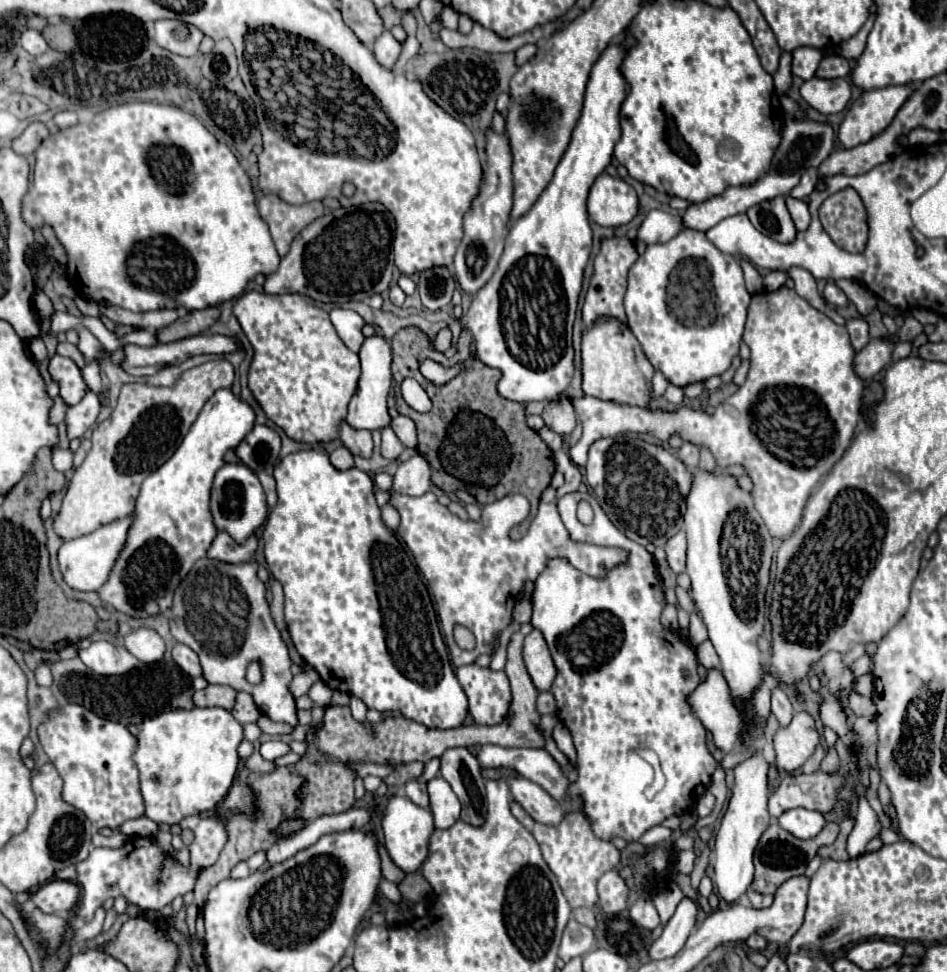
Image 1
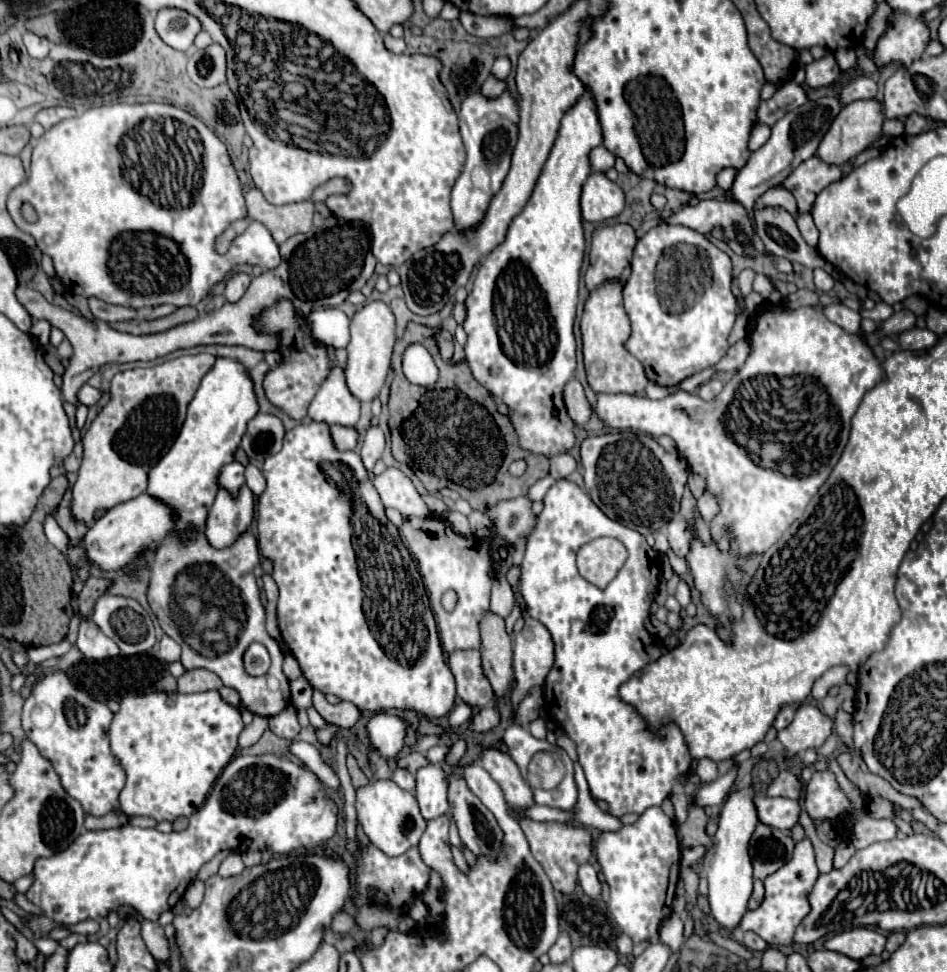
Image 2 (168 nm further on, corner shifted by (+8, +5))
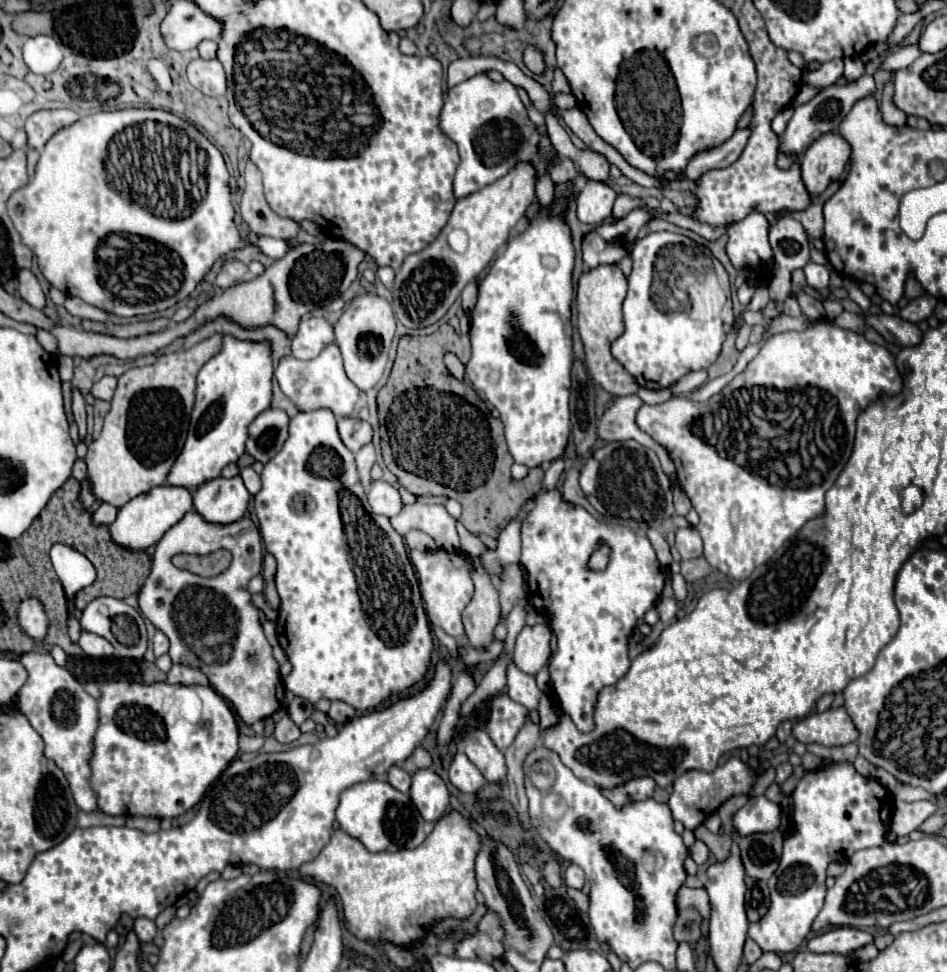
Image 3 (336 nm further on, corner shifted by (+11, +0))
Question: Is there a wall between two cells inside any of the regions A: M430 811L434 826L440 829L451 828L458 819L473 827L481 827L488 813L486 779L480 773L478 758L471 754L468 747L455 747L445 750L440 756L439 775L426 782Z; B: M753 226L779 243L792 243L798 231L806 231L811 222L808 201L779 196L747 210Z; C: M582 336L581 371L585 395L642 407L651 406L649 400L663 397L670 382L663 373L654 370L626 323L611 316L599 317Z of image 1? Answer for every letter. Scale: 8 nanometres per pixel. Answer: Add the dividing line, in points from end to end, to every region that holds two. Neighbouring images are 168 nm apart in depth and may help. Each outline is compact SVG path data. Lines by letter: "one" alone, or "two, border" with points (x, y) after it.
A: two, border (439, 775), (448, 783), (460, 803), (460, 818)
B: two, border (786, 197), (785, 205), (797, 231)
C: two, border (656, 371), (650, 379), (650, 388), (654, 398)

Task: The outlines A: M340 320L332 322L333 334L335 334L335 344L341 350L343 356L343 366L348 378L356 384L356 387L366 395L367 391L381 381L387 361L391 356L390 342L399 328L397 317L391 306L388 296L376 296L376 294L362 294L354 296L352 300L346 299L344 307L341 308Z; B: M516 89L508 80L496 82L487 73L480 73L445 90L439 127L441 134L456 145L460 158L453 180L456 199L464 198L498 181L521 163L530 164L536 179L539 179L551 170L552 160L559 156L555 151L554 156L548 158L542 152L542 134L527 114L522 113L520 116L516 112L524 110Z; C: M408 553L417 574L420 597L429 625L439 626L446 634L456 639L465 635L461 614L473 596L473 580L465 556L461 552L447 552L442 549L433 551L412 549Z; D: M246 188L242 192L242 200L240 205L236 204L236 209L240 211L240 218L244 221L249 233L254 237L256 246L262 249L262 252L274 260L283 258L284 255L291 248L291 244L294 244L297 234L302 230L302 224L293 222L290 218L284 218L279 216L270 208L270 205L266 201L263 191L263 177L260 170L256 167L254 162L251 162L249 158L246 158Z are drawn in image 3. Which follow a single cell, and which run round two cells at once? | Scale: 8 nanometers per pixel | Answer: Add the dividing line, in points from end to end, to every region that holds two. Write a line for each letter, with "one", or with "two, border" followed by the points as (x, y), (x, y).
A: one
B: one
C: one
D: two, border (254, 237), (276, 237), (285, 239), (290, 244)

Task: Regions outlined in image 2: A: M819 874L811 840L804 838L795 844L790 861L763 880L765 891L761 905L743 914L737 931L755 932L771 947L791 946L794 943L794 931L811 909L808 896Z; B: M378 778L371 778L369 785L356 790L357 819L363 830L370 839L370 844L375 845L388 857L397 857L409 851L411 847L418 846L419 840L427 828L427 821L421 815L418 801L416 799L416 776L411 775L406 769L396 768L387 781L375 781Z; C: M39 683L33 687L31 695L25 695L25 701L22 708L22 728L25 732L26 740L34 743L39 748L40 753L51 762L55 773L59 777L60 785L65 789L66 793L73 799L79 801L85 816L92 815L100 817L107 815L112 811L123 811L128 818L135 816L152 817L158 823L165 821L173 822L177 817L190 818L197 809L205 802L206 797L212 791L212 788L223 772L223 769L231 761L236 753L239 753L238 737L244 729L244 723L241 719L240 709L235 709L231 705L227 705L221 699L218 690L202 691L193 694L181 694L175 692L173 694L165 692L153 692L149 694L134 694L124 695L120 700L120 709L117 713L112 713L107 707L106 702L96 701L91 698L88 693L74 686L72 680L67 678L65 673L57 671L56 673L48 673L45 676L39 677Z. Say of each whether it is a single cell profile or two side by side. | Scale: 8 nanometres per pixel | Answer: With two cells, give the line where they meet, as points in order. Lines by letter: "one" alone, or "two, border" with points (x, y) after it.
A: one
B: two, border (390, 776), (396, 784), (414, 795)
C: two, border (114, 713), (107, 734), (110, 751), (125, 773), (125, 781), (118, 797), (120, 810)

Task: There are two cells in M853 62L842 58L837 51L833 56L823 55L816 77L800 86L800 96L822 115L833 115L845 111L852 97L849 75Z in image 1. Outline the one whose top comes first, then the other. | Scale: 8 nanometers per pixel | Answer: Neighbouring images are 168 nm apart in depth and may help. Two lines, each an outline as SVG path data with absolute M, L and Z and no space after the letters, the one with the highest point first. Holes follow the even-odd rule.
M833 51L833 56L828 53L823 55L819 67L816 70L816 77L832 79L832 78L849 78L852 73L853 62L842 58L837 51Z
M813 77L800 86L800 96L822 115L833 115L845 111L853 100L849 81L849 78Z

